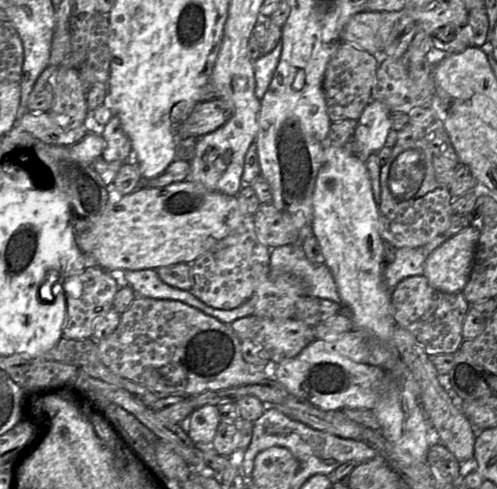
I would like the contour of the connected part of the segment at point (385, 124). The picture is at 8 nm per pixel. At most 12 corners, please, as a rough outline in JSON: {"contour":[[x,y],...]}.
{"contour":[[372,99],[357,120],[358,156],[365,162],[386,145],[392,113]]}

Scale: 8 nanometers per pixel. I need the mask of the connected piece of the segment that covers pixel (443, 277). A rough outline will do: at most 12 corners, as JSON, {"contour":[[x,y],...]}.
{"contour":[[476,222],[427,257],[422,275],[445,293],[469,280],[480,231]]}

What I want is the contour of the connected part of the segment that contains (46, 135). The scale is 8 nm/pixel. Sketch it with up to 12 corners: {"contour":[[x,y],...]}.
{"contour":[[25,112],[16,122],[44,143],[72,146],[84,123],[61,125],[52,112]]}

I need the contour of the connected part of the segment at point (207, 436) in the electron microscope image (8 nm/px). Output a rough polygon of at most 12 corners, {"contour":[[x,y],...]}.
{"contour":[[217,405],[189,415],[194,443],[211,444],[221,421]]}

